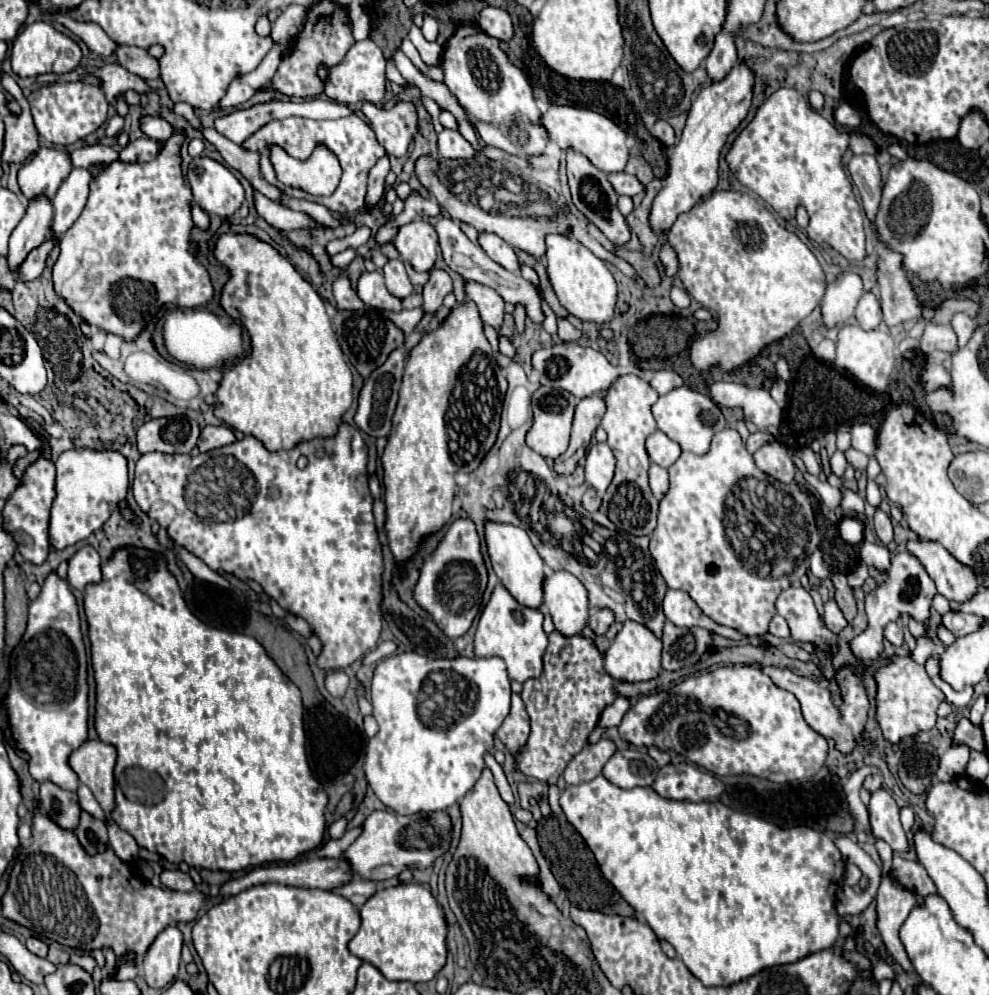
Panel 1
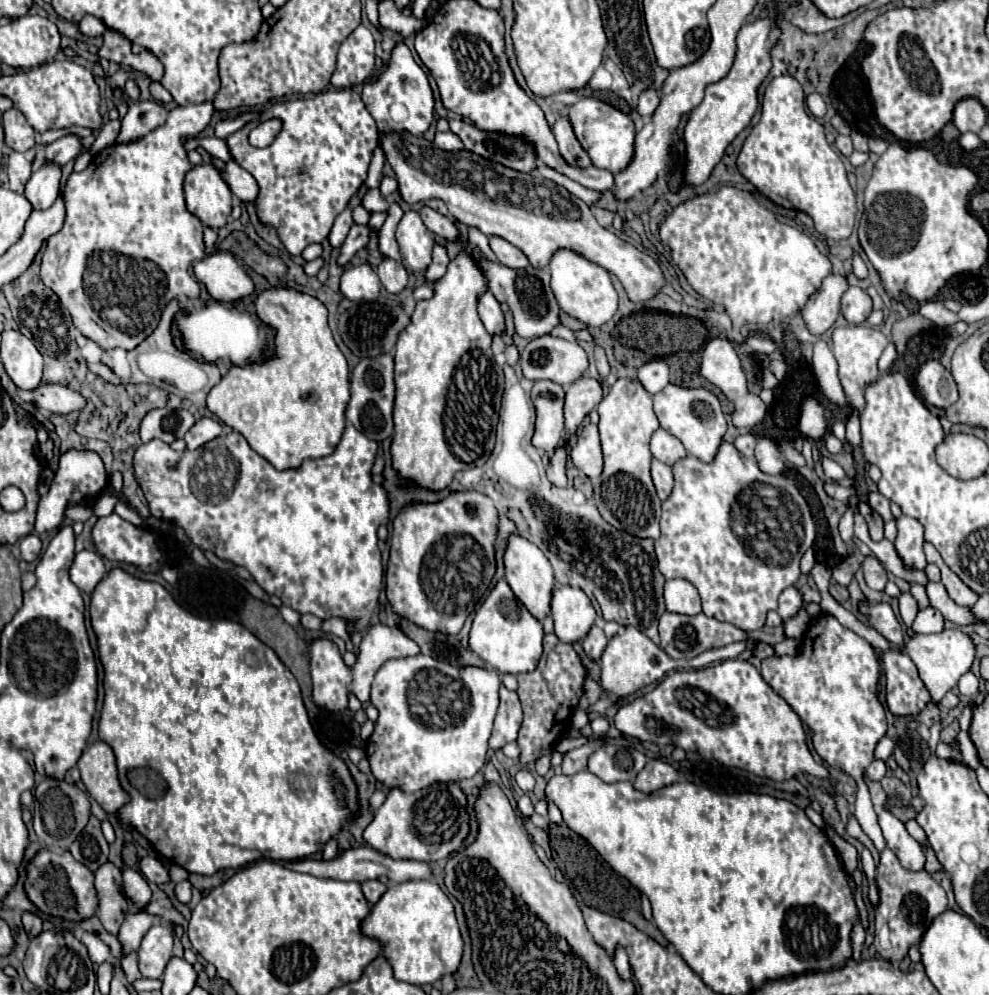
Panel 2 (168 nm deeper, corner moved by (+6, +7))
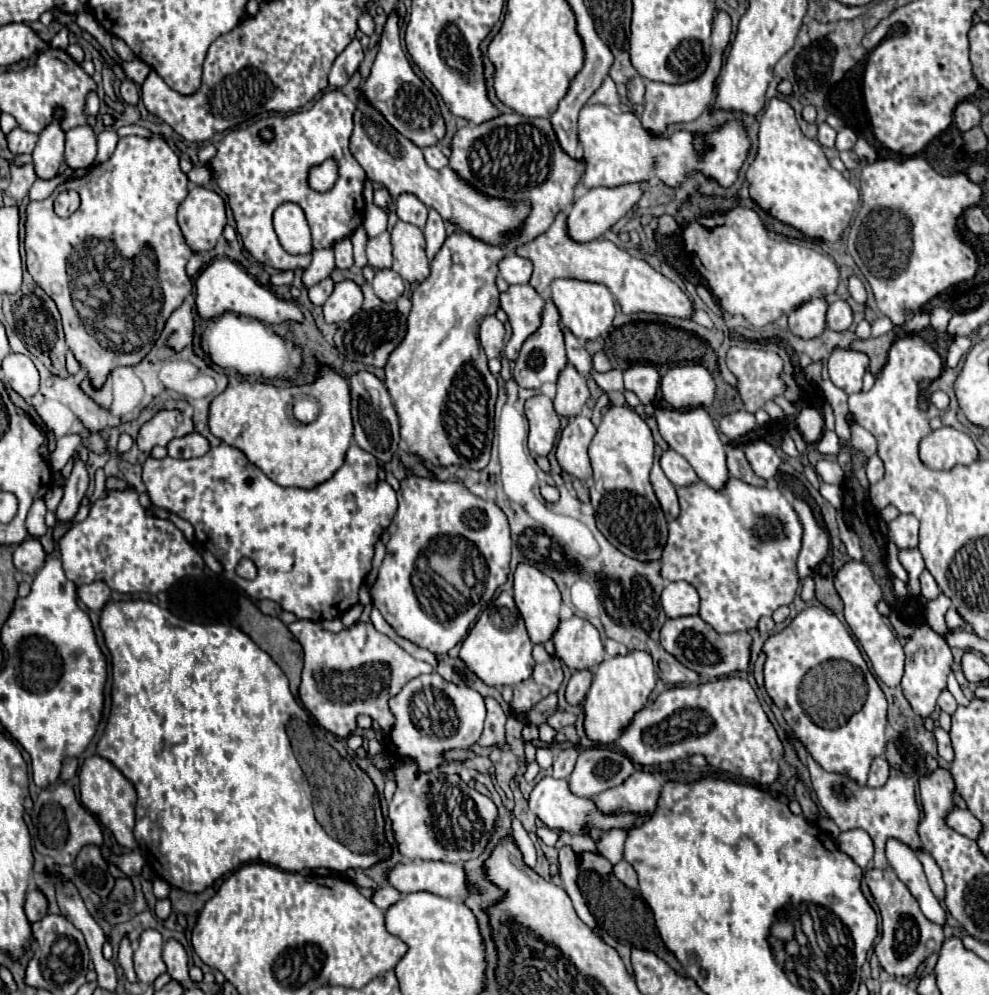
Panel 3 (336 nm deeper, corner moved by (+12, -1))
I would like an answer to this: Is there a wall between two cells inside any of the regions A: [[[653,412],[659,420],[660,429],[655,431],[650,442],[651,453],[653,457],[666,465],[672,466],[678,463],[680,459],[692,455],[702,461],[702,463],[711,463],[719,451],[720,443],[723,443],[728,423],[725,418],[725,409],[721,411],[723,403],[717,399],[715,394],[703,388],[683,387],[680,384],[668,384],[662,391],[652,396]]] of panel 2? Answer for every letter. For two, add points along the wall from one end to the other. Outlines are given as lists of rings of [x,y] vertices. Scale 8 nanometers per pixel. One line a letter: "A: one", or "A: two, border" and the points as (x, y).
A: two, border (660, 428), (662, 427), (670, 432), (682, 444), (688, 454)

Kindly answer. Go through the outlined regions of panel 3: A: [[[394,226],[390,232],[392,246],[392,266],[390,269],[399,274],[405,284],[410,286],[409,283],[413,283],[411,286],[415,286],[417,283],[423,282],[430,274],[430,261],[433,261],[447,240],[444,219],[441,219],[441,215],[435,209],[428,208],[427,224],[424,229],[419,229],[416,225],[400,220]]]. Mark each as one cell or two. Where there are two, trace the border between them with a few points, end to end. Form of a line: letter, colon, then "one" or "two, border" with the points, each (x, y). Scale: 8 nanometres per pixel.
A: two, border (422, 229), (421, 232), (425, 240), (425, 253), (430, 260)

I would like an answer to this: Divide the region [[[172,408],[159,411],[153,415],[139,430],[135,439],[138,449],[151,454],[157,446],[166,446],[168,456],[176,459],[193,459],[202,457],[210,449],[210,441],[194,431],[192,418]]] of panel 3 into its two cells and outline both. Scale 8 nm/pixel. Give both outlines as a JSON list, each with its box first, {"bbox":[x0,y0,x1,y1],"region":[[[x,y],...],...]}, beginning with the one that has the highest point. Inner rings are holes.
[{"bbox":[135,408,193,455],"region":[[[172,408],[159,411],[143,424],[135,439],[141,452],[149,455],[155,447],[167,446],[172,439],[193,432],[192,418],[187,415],[187,419],[185,419],[185,415],[183,415],[183,419],[181,419],[181,411],[171,410]]]},{"bbox":[166,430,210,459],"region":[[[193,430],[183,437],[172,439],[166,446],[168,456],[176,459],[202,457],[210,449],[210,441]]]}]

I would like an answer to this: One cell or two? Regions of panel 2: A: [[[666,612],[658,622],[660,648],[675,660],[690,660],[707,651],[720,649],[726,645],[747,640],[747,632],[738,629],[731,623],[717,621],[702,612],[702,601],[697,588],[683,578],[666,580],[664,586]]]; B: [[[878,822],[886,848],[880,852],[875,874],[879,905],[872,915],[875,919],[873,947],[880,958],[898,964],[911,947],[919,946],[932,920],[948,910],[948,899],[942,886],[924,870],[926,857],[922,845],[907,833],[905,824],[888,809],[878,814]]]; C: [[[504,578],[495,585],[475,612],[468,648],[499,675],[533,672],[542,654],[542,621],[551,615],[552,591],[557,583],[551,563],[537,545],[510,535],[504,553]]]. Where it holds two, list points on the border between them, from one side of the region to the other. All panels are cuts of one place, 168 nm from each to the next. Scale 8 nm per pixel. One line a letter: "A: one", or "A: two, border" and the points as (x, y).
A: two, border (666, 612), (672, 611), (681, 614), (701, 612)
B: two, border (886, 848), (908, 870), (923, 870)
C: two, border (504, 577), (514, 596), (541, 622)

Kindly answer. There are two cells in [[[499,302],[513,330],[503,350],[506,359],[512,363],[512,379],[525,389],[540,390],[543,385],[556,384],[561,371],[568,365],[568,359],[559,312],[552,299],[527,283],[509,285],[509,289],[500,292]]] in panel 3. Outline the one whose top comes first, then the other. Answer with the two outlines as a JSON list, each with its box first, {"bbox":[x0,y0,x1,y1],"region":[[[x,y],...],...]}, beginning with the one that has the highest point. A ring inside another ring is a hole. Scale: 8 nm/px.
[{"bbox":[499,283,546,363],"region":[[[529,283],[516,284],[509,285],[509,289],[500,292],[499,302],[501,309],[507,313],[513,330],[503,350],[506,359],[513,363],[523,343],[541,327],[546,297]]]},{"bbox":[512,297,568,390],"region":[[[546,297],[545,314],[543,314],[541,327],[533,333],[521,346],[519,355],[512,363],[512,379],[519,387],[540,390],[543,385],[556,384],[559,375],[568,365],[559,312],[552,299]]]}]

